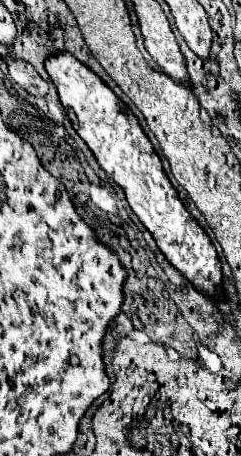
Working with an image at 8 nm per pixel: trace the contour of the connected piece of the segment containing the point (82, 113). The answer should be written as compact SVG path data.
M70 52L48 56L44 68L58 90L62 106L72 118L74 130L88 144L106 176L124 190L132 212L150 230L168 262L176 270L180 270L202 294L210 296L214 292L220 292L218 286L222 282L222 270L216 248L180 202L176 188L164 174L162 162L156 156L148 136L142 132L132 110L122 100L118 100L118 96Z

